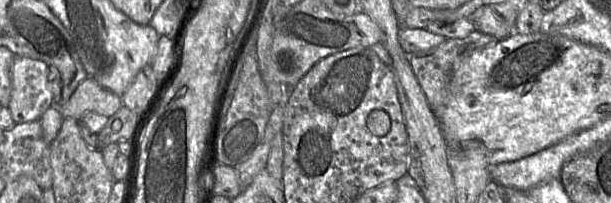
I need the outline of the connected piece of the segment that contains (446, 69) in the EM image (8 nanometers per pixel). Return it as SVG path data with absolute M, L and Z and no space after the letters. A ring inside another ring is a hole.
M476 30L465 38L449 39L431 50L409 54L413 71L427 97L430 109L437 119L443 114L460 60L470 52L492 45L497 41L491 34Z

